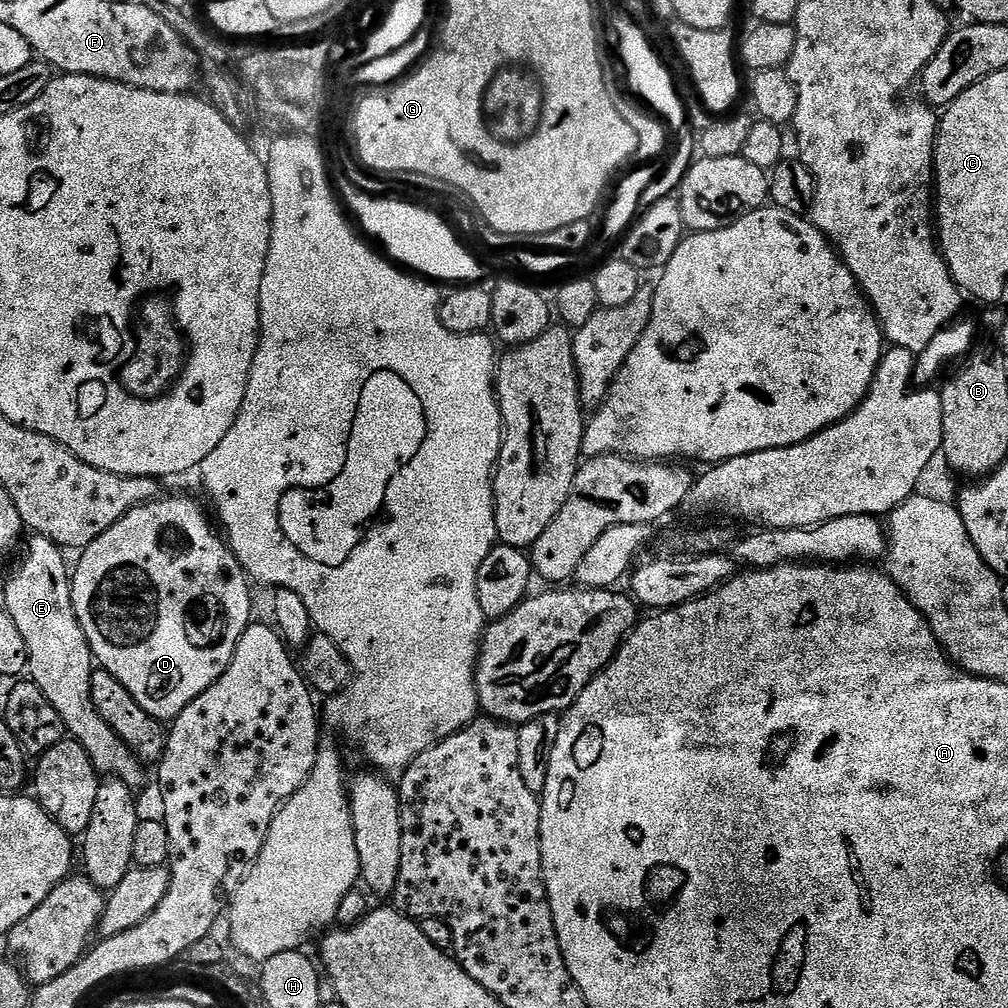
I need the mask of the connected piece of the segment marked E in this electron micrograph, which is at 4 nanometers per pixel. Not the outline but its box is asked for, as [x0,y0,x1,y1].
[3,535,145,790]

